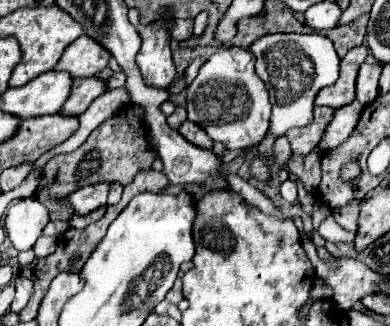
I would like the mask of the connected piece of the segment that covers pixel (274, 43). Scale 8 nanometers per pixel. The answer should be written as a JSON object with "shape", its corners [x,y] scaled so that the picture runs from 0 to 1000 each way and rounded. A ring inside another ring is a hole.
{"shape":[[[687,104],[656,123],[641,160],[656,172],[656,227],[692,282],[692,411],[728,417],[744,393],[790,387],[800,374],[810,282],[867,245],[872,178],[851,129],[821,104]]]}

